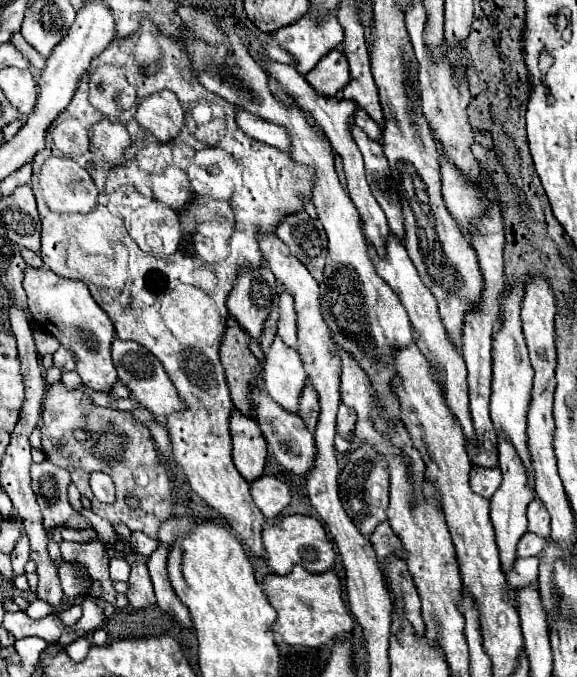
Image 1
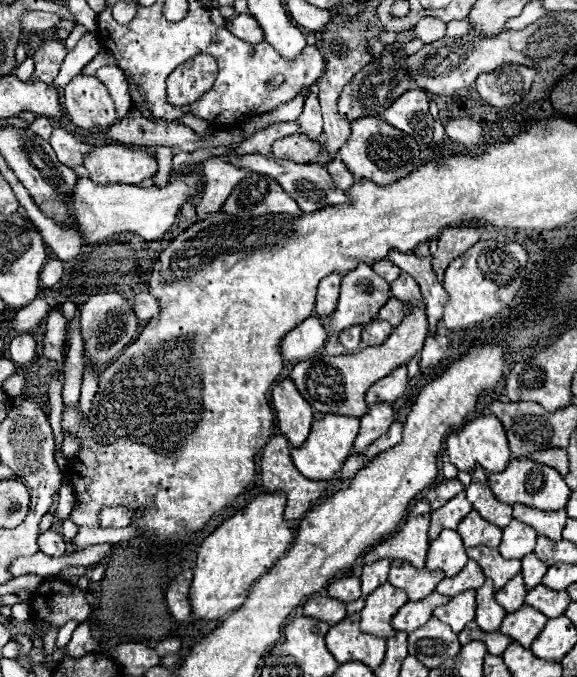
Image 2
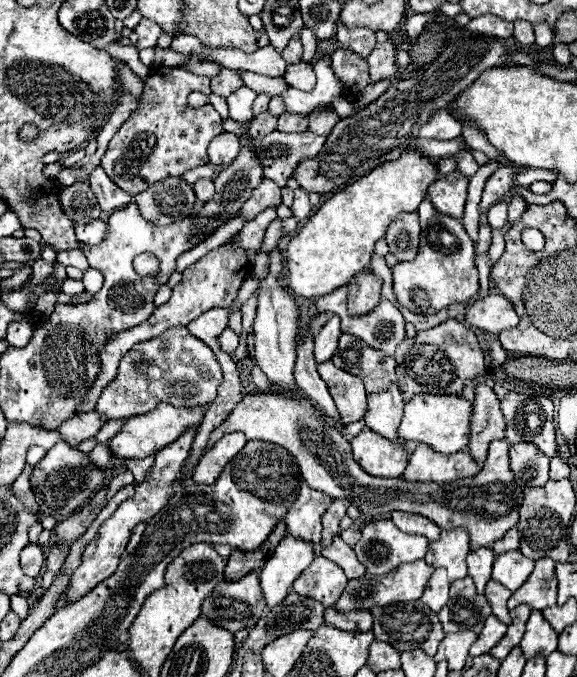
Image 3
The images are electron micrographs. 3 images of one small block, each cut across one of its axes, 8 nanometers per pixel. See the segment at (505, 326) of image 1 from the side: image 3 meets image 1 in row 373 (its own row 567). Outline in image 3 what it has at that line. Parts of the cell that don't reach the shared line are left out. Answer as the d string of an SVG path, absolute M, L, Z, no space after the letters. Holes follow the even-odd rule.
M508 552L508 554L496 556L492 566L492 580L516 592L532 574L532 570L534 570L534 560L522 556L520 552Z

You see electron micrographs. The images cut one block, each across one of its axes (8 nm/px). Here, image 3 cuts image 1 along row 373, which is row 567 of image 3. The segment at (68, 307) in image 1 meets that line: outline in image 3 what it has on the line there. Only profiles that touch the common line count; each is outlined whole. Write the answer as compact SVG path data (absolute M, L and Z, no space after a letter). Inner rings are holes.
M188 428L188 430L182 432L182 436L176 442L172 442L172 444L164 446L162 450L158 450L156 452L156 462L154 462L154 468L152 468L152 476L146 482L138 484L136 486L136 494L132 498L124 500L118 506L118 510L100 526L96 540L92 540L84 548L82 562L80 562L80 566L74 570L74 574L70 578L70 586L68 586L68 592L66 592L66 606L72 604L72 602L76 602L76 600L80 600L98 582L102 582L104 578L108 578L116 570L116 566L118 566L118 560L120 560L120 556L122 556L122 552L124 552L124 548L126 548L126 544L130 540L130 534L132 534L134 524L148 522L158 510L162 510L166 506L168 498L174 494L172 486L174 486L174 482L178 478L180 468L184 466L184 460L188 458L188 452L192 448L194 436L196 436L196 430L194 428Z

